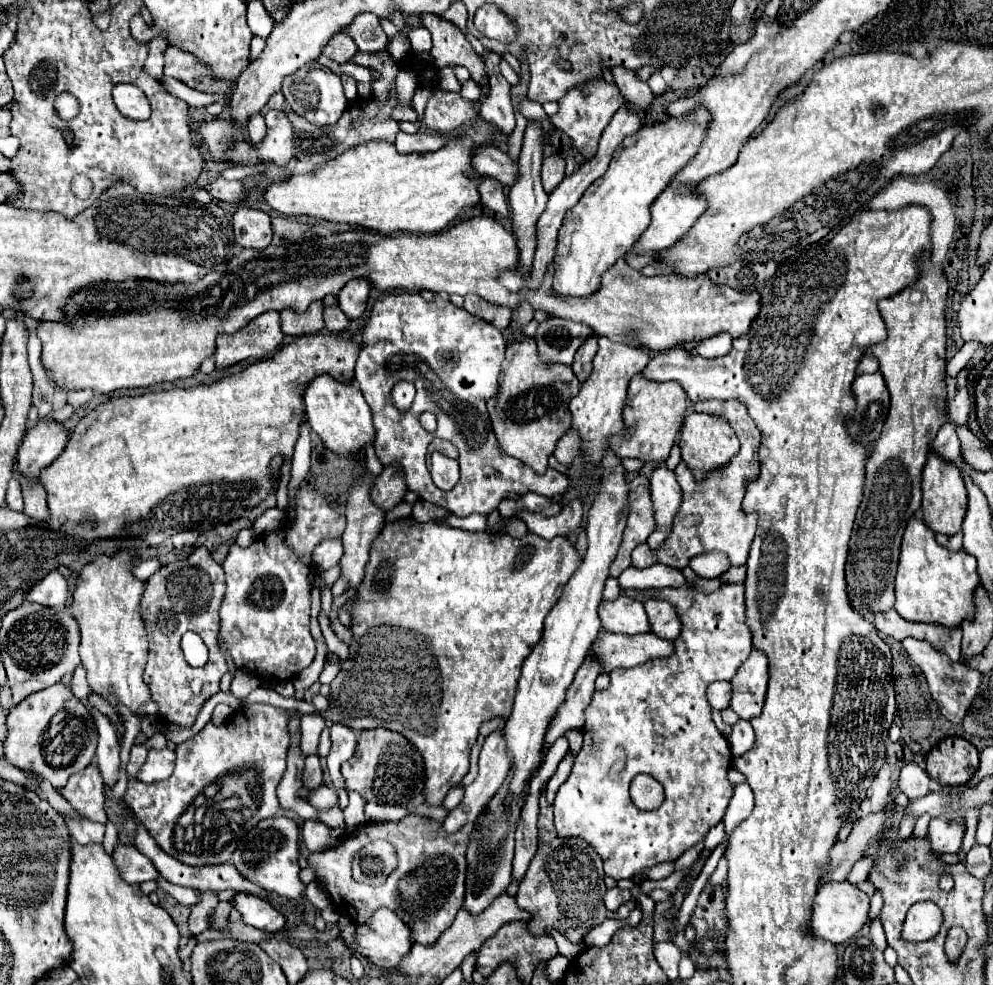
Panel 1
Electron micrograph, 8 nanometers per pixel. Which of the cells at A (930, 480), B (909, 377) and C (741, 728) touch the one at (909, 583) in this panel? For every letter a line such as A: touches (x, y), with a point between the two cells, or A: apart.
A: touches (928, 525)
B: touches (898, 560)
C: apart

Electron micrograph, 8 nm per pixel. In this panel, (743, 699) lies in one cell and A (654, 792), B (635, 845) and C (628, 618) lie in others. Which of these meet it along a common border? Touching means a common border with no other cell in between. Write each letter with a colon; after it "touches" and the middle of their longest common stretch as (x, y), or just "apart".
A: apart
B: touches (742, 663)
C: apart

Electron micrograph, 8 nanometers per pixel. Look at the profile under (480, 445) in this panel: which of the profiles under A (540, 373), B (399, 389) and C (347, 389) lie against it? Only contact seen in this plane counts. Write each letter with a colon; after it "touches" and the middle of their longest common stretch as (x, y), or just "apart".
A: touches (500, 445)
B: touches (412, 401)
C: touches (368, 406)

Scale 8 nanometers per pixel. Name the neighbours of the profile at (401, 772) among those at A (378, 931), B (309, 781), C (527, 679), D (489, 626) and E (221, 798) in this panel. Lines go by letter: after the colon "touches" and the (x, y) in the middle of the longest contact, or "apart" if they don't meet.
A: apart
B: apart
C: apart
D: touches (409, 741)
E: apart

